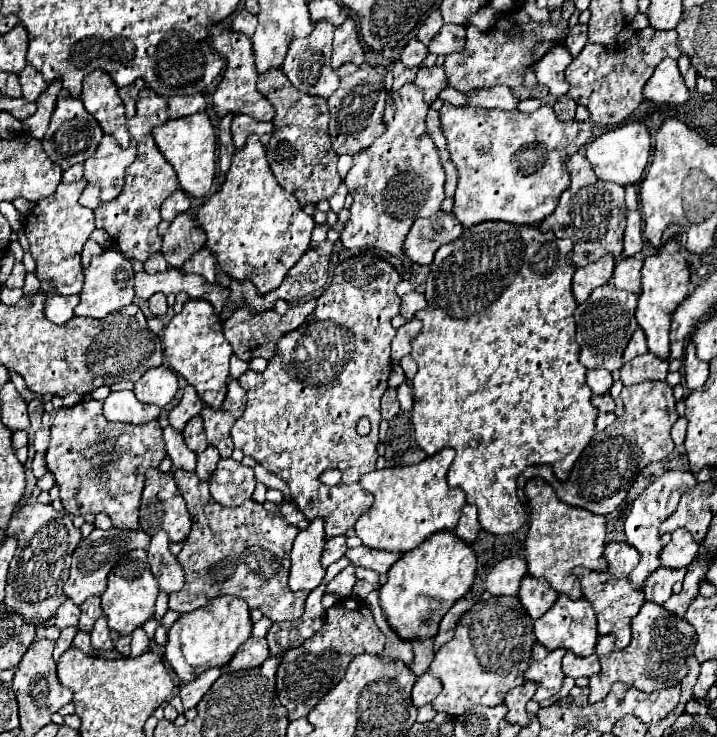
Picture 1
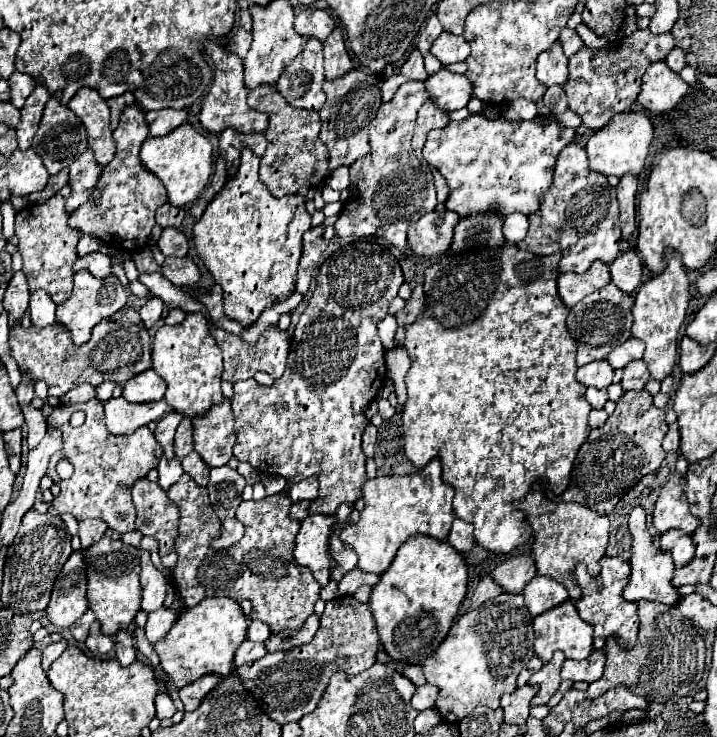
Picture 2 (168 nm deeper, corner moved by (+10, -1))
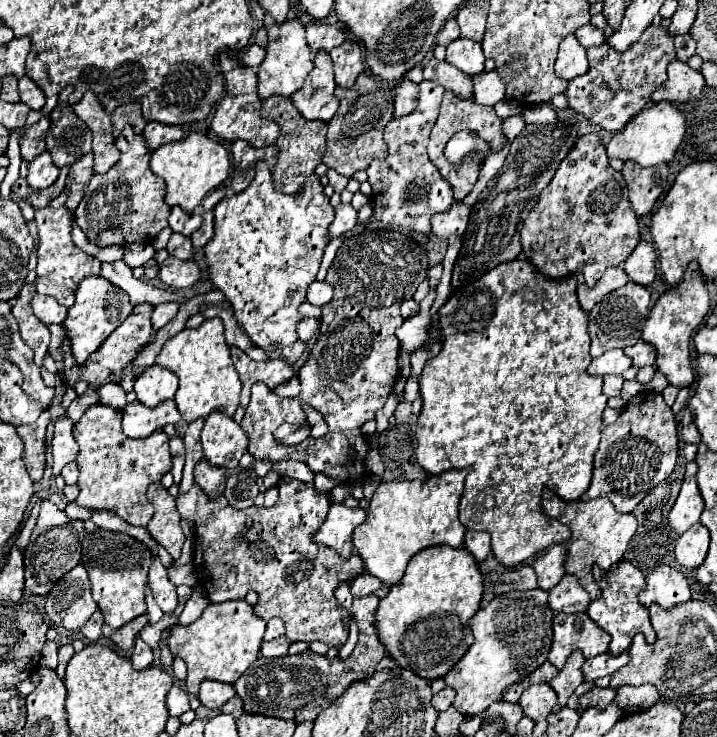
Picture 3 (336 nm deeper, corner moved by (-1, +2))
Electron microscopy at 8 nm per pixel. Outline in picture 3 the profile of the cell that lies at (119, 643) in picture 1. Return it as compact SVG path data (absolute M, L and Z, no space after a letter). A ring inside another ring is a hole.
M137 638L137 642L135 642L131 664L135 670L145 670L153 664L153 650L141 638Z

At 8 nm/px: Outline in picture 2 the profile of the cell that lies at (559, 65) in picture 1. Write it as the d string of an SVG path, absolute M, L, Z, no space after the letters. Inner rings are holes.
M558 41L552 45L552 49L540 53L536 77L544 85L564 85L568 79L568 59L562 53L562 45Z

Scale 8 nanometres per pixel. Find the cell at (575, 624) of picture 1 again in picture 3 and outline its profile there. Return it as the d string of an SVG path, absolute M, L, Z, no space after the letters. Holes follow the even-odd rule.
M585 612L579 614L557 614L553 626L553 646L549 652L549 662L561 670L567 656L575 650L581 650L585 658L603 654L609 650L611 636L599 630Z

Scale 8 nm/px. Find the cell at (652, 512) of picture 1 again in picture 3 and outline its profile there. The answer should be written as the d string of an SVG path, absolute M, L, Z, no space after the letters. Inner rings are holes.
M655 566L647 576L647 588L639 594L639 602L649 608L651 604L659 604L669 610L677 604L683 604L691 598L689 580L671 566Z

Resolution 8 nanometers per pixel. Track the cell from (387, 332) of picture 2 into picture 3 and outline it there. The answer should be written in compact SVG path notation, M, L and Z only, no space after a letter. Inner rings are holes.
M431 288L431 300L425 298L421 302L421 314L409 318L403 322L403 326L397 330L397 338L401 342L401 348L407 352L415 352L427 338L429 338L429 324L431 324L431 306L435 300L435 288Z

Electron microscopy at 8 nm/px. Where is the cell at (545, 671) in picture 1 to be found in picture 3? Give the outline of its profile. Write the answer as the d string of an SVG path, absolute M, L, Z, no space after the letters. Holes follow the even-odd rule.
M575 650L575 652L567 658L563 670L549 682L551 688L553 688L553 690L557 692L557 696L559 696L559 702L557 702L557 706L555 706L555 712L559 712L559 710L567 704L567 698L569 698L569 696L575 692L575 688L585 680L585 676L583 676L583 662L585 662L585 656L581 654L581 650Z

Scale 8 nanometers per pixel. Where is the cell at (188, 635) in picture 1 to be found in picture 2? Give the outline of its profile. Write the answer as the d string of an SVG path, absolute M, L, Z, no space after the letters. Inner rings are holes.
M212 597L200 601L196 607L186 609L168 635L160 639L154 649L160 655L160 667L168 675L168 679L180 689L206 673L216 673L226 677L232 671L232 657L240 643L246 639L248 619L242 613L240 605L226 597Z

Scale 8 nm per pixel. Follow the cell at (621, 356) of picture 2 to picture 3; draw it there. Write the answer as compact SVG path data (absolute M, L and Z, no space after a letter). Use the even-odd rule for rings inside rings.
M637 342L635 346L625 348L625 354L633 360L633 366L643 368L643 366L653 366L655 364L655 348L647 342Z

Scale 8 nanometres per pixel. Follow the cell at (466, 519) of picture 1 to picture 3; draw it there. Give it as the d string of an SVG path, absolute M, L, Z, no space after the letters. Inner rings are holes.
M467 532L465 548L475 556L477 562L483 562L491 552L491 538L487 532Z

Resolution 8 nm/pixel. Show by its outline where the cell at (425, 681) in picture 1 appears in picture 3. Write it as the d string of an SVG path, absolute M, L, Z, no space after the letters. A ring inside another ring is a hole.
M445 688L445 690L441 690L439 694L435 694L433 696L433 700L431 700L431 704L439 710L439 712L445 712L451 704L453 704L453 698L455 698L455 690L453 688Z

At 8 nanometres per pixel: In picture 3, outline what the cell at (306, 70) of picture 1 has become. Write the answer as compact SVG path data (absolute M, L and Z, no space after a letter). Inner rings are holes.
M321 50L313 60L313 70L307 76L303 90L295 92L291 96L291 102L303 118L329 122L337 112L337 98L333 96L333 90L333 62L331 56L323 54Z

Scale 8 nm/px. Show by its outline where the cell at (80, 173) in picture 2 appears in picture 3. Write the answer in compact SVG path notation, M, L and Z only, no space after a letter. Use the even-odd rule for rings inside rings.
M81 156L77 162L73 162L69 166L69 176L67 176L67 190L69 190L69 198L67 198L67 208L75 210L81 202L81 186L89 182L89 178L93 176L93 156Z

